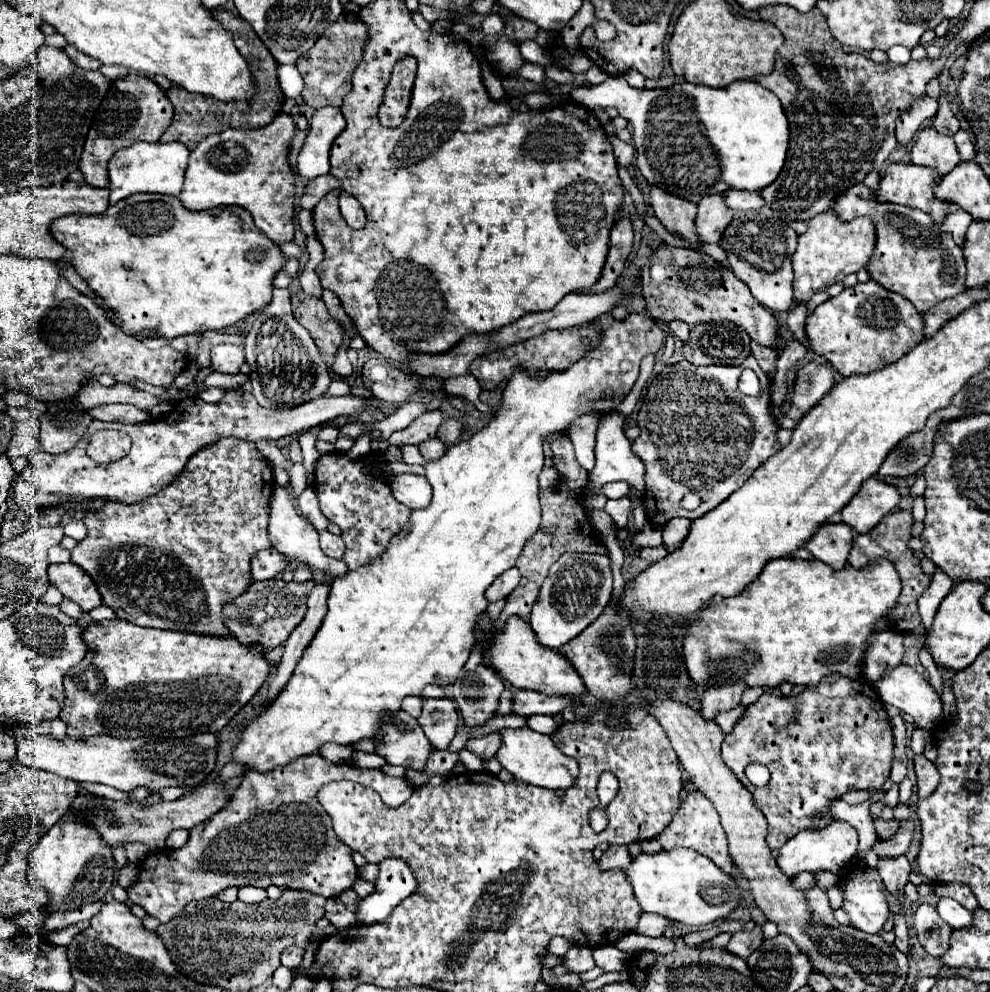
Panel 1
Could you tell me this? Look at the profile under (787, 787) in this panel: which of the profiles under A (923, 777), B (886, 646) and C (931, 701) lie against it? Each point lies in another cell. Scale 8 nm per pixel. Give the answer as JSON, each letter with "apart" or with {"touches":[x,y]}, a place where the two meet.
{"A":"apart","B":{"touches":[866,680]},"C":{"touches":[877,693]}}

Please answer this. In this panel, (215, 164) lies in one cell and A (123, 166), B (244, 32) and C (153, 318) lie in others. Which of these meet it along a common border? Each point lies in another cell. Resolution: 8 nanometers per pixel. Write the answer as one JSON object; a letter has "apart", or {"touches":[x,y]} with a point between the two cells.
{"A":{"touches":[184,174]},"B":{"touches":[236,127]},"C":{"touches":[199,210]}}

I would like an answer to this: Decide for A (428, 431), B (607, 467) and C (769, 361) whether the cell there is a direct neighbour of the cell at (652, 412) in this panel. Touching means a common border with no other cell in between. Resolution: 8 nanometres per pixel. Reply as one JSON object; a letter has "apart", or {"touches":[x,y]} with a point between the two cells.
{"A":"apart","B":{"touches":[642,464]},"C":{"touches":[760,366]}}

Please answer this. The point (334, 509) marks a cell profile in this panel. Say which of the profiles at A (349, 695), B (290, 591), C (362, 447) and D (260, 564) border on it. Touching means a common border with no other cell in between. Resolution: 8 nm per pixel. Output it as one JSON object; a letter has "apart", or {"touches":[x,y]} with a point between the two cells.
{"A":{"touches":[385,548]},"B":"apart","C":{"touches":[355,458]},"D":"apart"}

